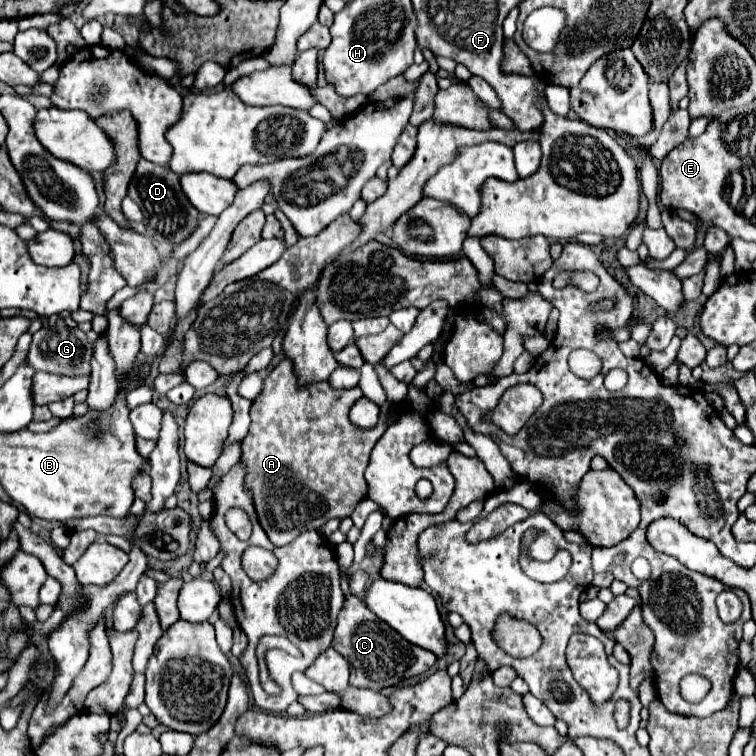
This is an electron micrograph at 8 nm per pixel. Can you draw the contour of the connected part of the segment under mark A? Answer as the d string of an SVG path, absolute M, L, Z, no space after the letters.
M283 359L267 377L261 395L253 401L251 407L251 427L247 437L243 439L243 457L249 463L249 489L253 491L253 501L257 507L257 515L265 533L271 537L275 547L283 547L291 543L297 535L309 529L319 529L333 517L349 517L353 507L367 497L365 469L369 465L369 455L373 443L385 433L385 427L393 421L391 409L393 405L385 405L379 417L377 427L373 429L357 429L349 423L349 409L361 398L363 393L359 387L355 389L335 389L329 381L315 381L301 385L293 371L293 361Z

